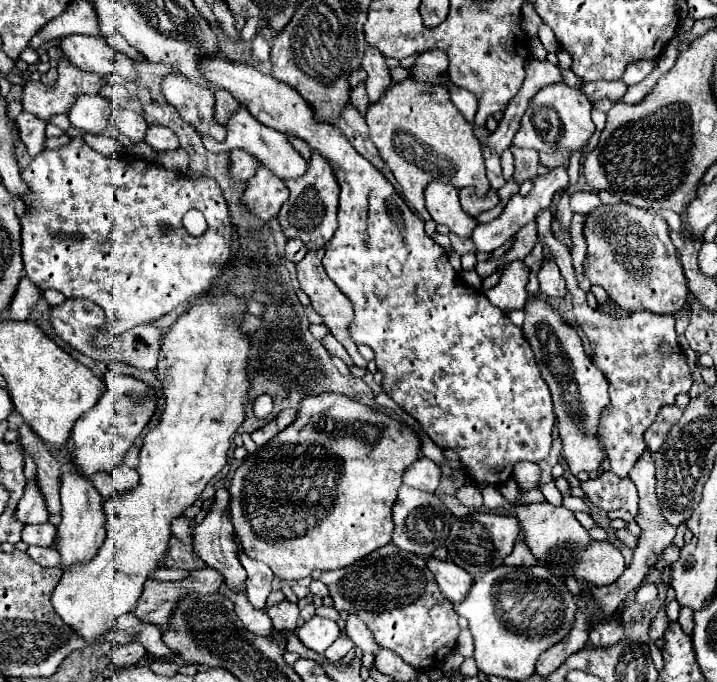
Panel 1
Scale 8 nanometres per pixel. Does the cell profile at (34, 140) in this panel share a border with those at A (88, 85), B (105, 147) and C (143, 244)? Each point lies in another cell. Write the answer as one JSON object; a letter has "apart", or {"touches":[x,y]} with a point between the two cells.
{"A":{"touches":[36,116]},"B":"apart","C":{"touches":[36,155]}}

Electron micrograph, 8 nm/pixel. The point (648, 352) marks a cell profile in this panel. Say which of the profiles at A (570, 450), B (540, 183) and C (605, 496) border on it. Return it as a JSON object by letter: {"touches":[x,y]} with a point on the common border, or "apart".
{"A":{"touches":[604,407]},"B":{"touches":[539,211]},"C":{"touches":[618,475]}}

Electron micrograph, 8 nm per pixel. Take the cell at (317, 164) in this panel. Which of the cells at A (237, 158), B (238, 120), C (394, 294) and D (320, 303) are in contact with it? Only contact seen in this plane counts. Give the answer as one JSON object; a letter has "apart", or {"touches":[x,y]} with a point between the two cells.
{"A":"apart","B":{"touches":[300,175]},"C":{"touches":[338,193]},"D":{"touches":[315,249]}}

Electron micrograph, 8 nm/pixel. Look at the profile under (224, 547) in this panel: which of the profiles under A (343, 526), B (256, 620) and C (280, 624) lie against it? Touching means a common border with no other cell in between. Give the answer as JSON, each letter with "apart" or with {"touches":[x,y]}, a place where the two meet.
{"A":{"touches":[228,511]},"B":{"touches":[233,588]},"C":"apart"}

